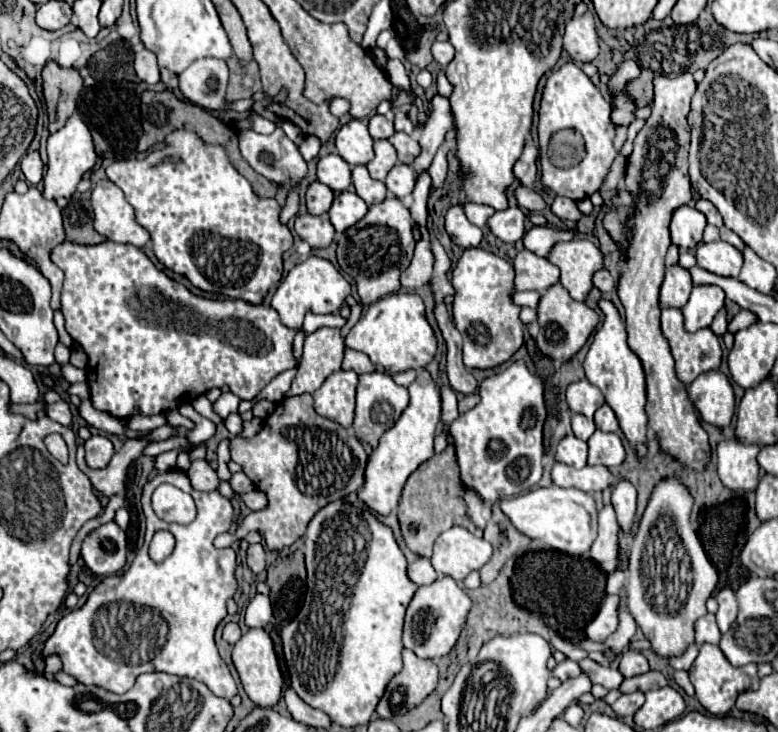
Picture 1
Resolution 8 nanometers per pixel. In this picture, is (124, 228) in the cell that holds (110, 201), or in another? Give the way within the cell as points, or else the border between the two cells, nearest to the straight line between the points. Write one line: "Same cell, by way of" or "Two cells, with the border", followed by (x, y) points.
Same cell, by way of (114, 215)

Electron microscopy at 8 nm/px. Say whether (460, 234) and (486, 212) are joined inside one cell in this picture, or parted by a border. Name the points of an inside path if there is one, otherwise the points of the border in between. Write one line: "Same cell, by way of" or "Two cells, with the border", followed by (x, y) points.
Two cells, with the border (462, 204), (464, 206), (465, 215), (467, 216), (467, 219), (473, 225), (480, 227), (482, 230)

